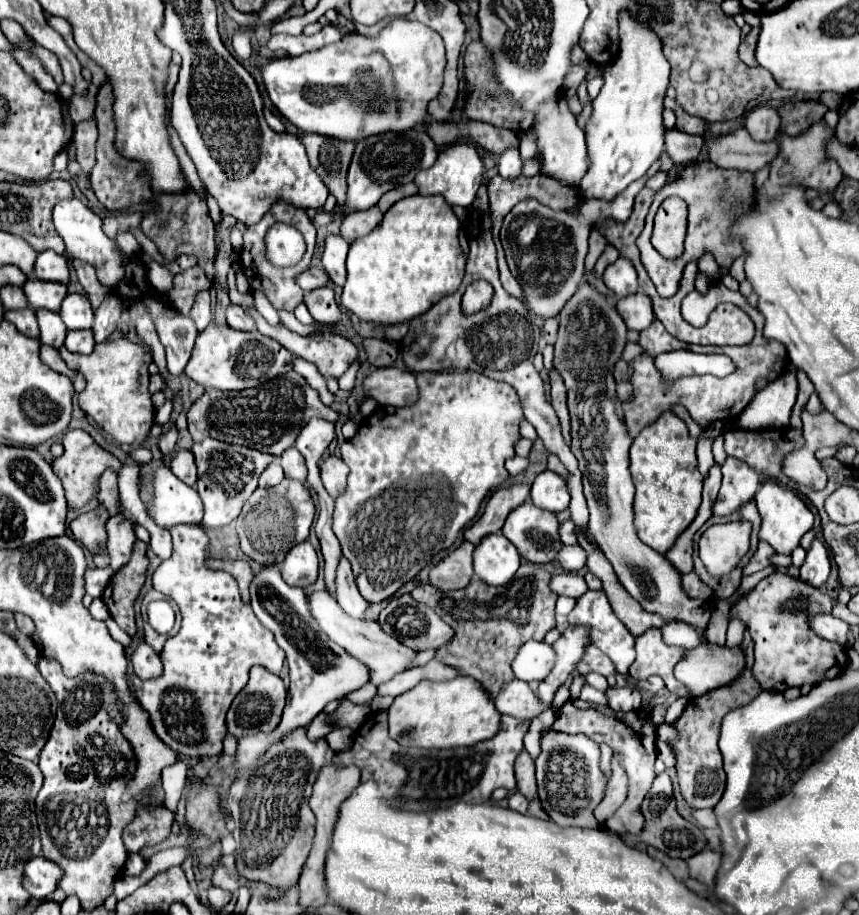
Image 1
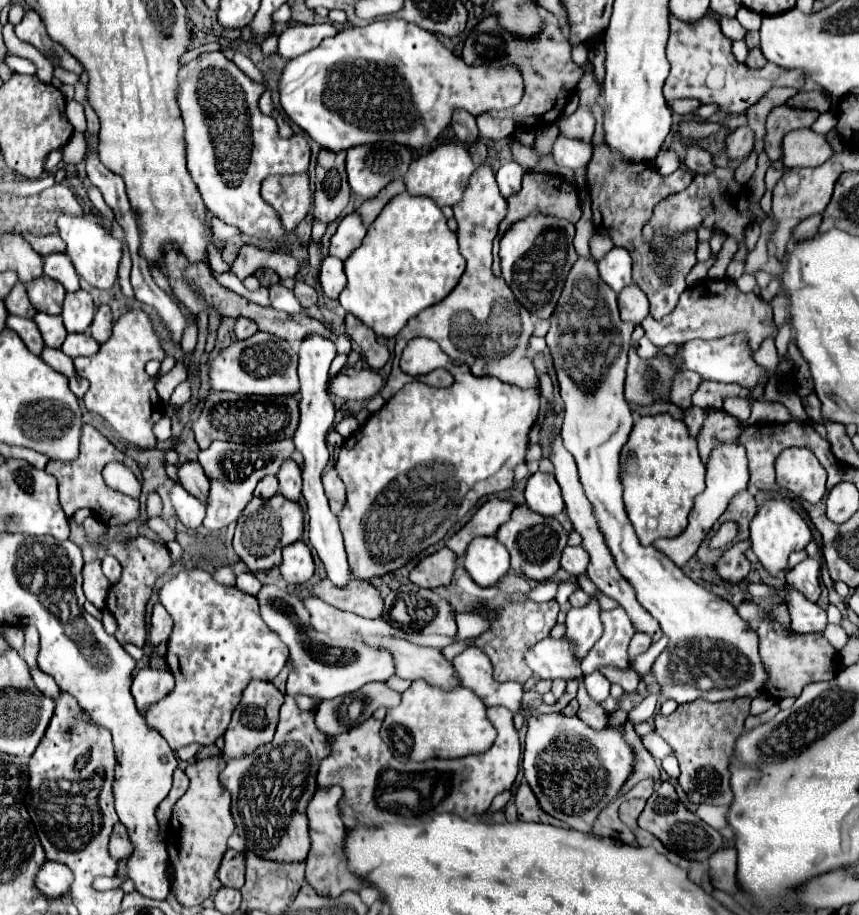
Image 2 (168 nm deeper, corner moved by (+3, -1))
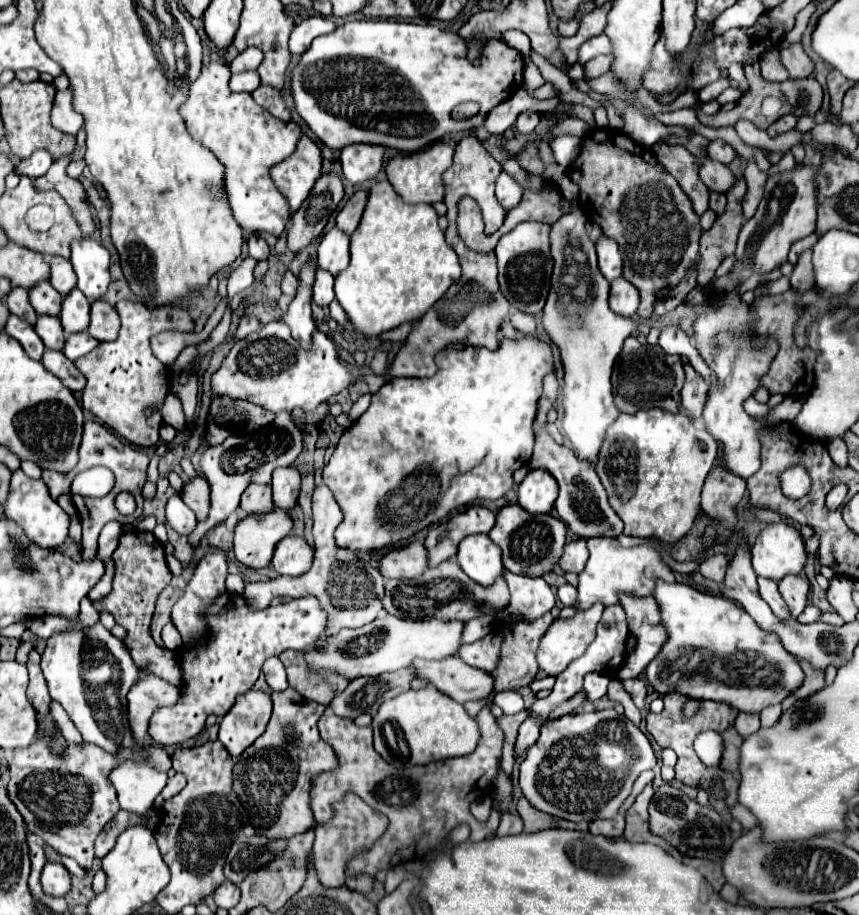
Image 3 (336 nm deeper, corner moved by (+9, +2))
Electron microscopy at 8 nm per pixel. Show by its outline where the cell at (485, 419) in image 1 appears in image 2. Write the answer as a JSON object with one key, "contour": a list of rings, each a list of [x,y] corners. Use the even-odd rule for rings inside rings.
{"contour":[[[418,337],[412,339],[406,347],[412,347],[408,363],[444,367],[454,375],[454,385],[436,389],[422,381],[406,383],[388,401],[388,405],[372,415],[356,433],[356,437],[348,437],[344,447],[340,449],[336,473],[340,473],[340,479],[346,485],[348,501],[338,521],[352,577],[366,581],[372,581],[406,565],[406,561],[410,561],[414,555],[418,555],[432,543],[442,541],[456,525],[454,521],[458,521],[458,509],[460,513],[466,513],[476,505],[480,497],[512,489],[514,467],[524,461],[524,453],[528,449],[528,431],[534,425],[540,409],[536,389],[520,389],[490,375],[476,377],[472,375],[468,365],[454,365],[452,359],[448,359],[432,339]]]}

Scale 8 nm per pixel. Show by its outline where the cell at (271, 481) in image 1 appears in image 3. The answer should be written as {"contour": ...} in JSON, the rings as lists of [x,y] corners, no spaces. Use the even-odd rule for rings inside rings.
{"contour":[[[250,484],[246,488],[246,492],[242,494],[240,508],[246,514],[250,514],[250,512],[270,512],[270,508],[274,508],[270,486],[268,484]]]}

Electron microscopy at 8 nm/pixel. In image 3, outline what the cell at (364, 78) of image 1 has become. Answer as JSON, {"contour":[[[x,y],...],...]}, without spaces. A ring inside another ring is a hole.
{"contour":[[[354,20],[354,22],[346,22],[344,26],[336,28],[330,34],[318,36],[312,42],[312,46],[300,56],[300,62],[292,70],[292,86],[290,86],[290,90],[292,90],[294,106],[296,106],[296,112],[300,114],[300,118],[320,138],[320,142],[324,142],[332,150],[342,150],[348,144],[362,142],[362,144],[380,144],[380,146],[396,148],[396,150],[402,150],[402,152],[416,152],[416,150],[432,144],[434,140],[442,138],[444,134],[450,134],[450,132],[470,132],[470,130],[476,130],[478,126],[482,126],[486,114],[494,106],[498,106],[502,100],[510,98],[510,88],[512,88],[512,92],[516,92],[518,86],[522,86],[522,68],[524,68],[522,56],[516,50],[512,50],[510,46],[506,46],[502,40],[490,40],[490,44],[486,44],[486,48],[482,50],[482,62],[476,66],[476,64],[468,62],[468,58],[466,58],[466,42],[460,36],[450,34],[450,32],[442,32],[436,26],[430,26],[430,24],[420,26],[420,24],[396,22],[396,20]],[[462,102],[478,102],[480,104],[480,112],[476,116],[472,116],[472,118],[454,122],[452,116],[450,116],[450,112],[452,112],[454,106],[458,106]]]}

